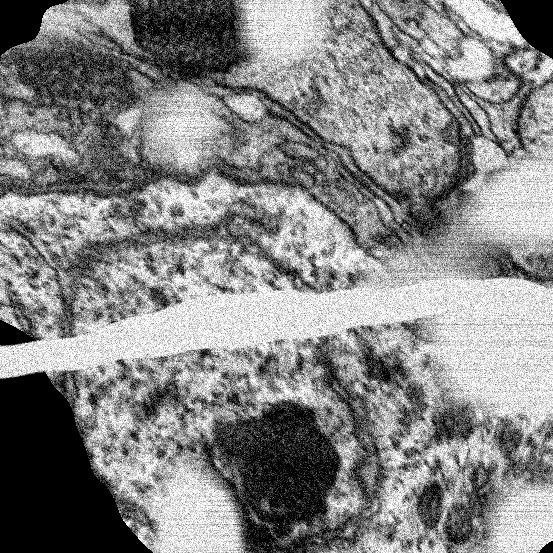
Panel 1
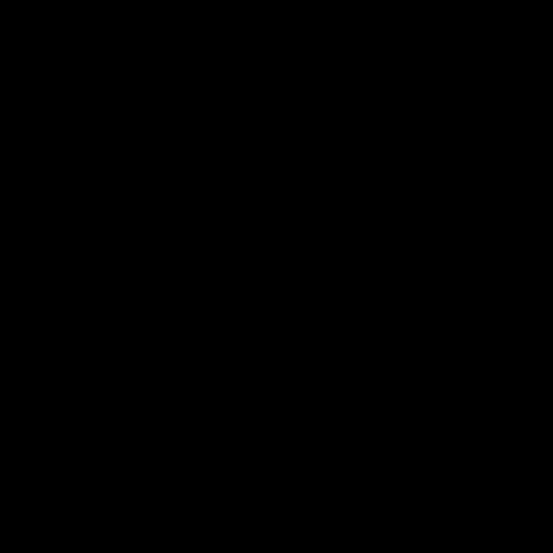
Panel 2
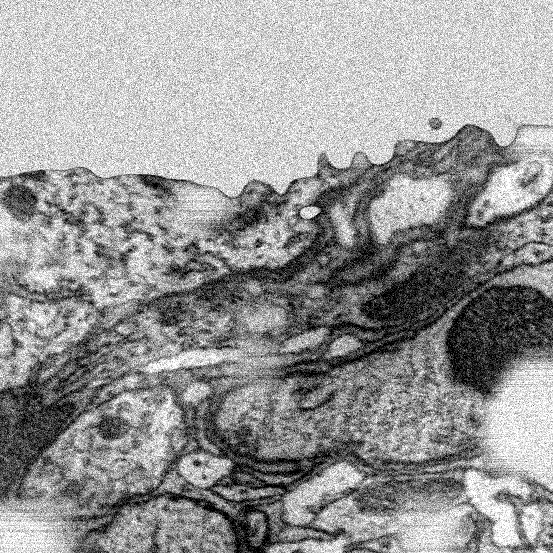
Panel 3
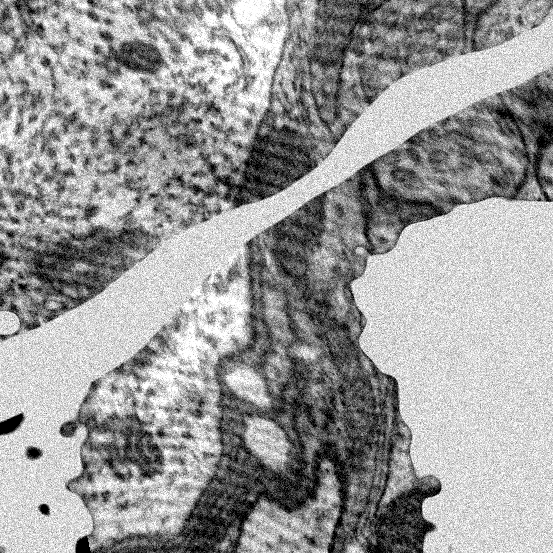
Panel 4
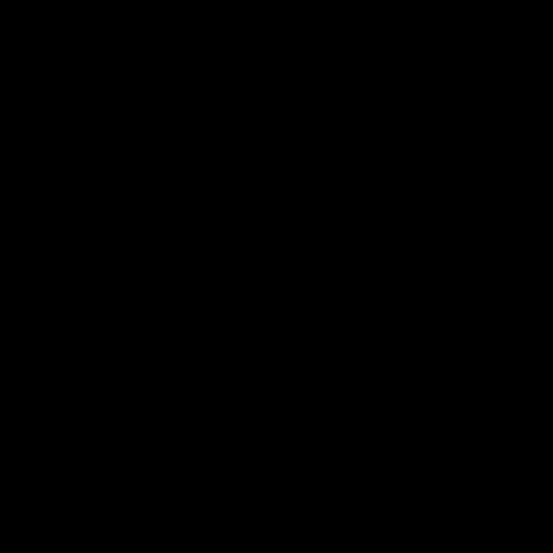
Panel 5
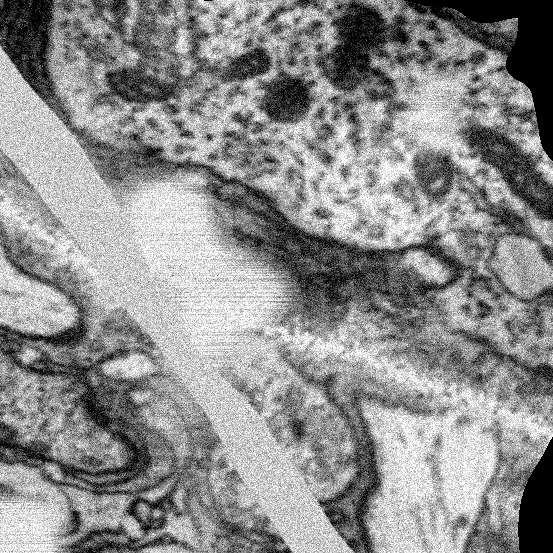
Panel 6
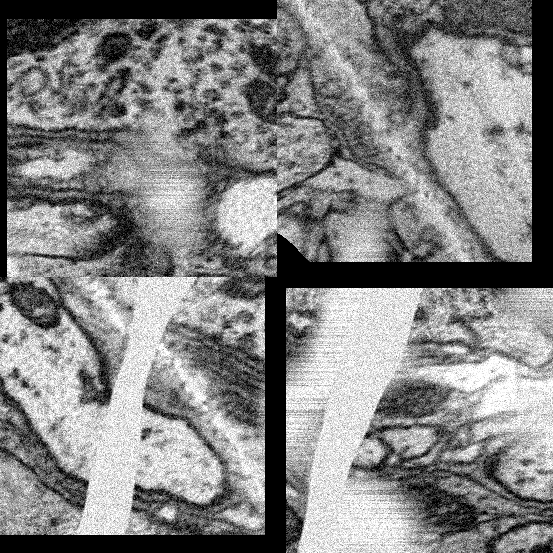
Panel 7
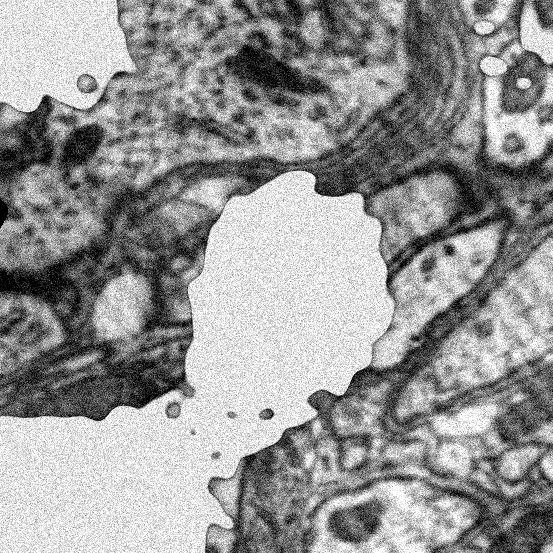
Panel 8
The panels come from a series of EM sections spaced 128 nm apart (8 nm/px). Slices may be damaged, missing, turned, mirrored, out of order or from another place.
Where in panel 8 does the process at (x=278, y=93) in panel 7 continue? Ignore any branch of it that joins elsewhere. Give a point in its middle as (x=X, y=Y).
(x=352, y=457)

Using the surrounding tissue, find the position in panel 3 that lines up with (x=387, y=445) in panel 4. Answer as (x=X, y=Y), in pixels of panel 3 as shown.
(x=415, y=327)

